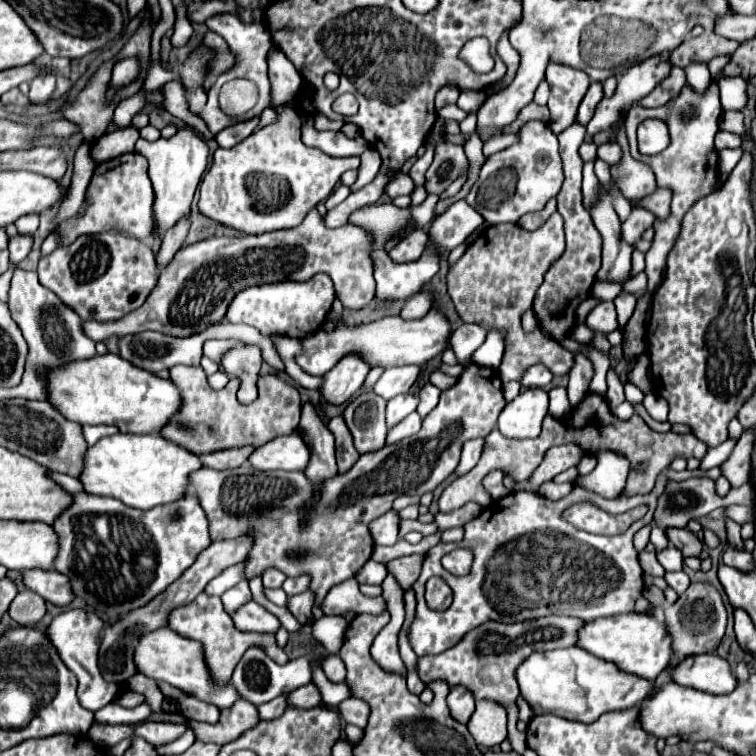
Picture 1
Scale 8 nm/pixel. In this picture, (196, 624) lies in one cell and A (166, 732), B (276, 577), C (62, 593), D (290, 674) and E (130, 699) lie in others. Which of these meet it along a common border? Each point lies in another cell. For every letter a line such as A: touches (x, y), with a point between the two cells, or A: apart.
A: apart
B: apart
C: apart
D: touches (263, 652)
E: apart

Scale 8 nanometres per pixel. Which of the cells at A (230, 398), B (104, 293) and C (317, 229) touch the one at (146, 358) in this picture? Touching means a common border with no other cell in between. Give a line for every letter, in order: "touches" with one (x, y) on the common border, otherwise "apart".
A: touches (182, 365)
B: apart
C: touches (164, 333)

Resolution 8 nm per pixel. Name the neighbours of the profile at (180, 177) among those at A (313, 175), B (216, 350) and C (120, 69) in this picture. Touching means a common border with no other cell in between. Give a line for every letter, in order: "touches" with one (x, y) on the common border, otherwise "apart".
A: touches (204, 170)
B: apart
C: apart

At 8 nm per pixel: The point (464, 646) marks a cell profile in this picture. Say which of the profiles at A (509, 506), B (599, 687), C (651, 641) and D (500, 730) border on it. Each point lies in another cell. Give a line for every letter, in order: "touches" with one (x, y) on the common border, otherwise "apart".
A: touches (504, 623)
B: touches (528, 656)
C: touches (575, 632)
D: touches (503, 708)

